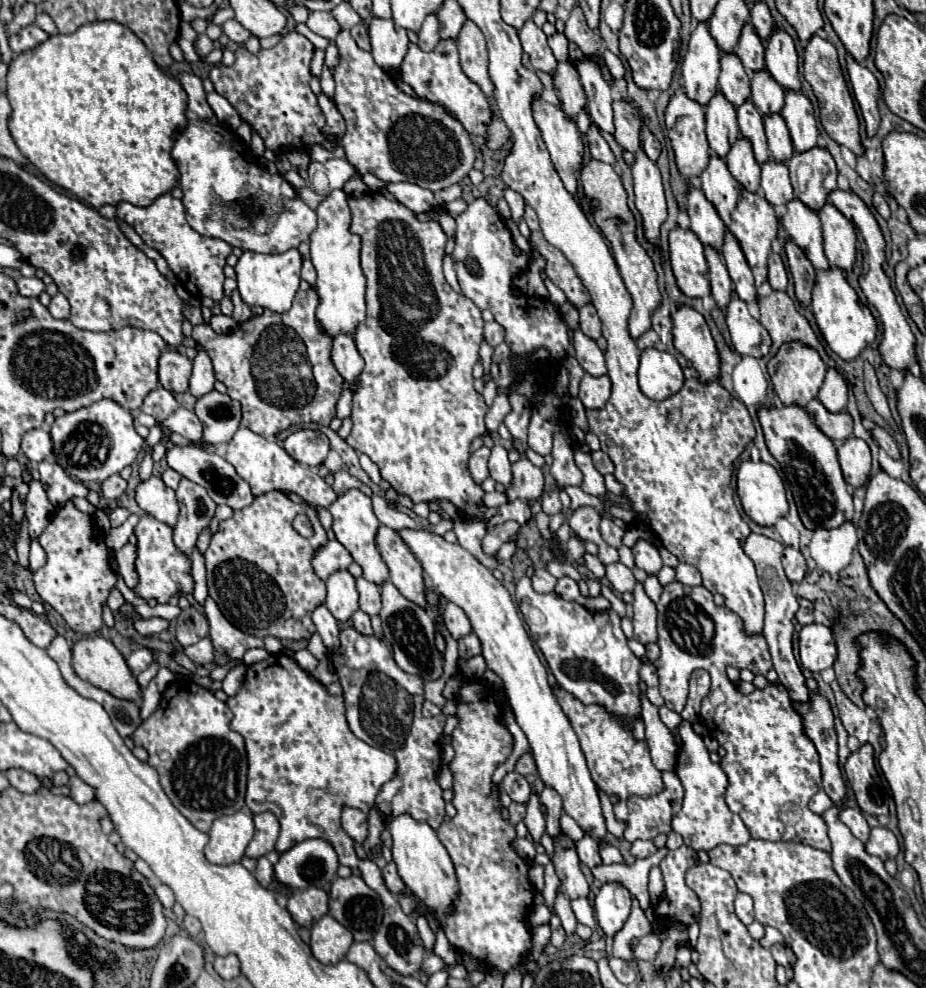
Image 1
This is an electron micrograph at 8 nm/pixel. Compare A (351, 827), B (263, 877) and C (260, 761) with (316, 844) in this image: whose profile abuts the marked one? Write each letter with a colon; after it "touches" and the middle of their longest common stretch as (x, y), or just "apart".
A: apart
B: touches (273, 869)
C: touches (312, 838)

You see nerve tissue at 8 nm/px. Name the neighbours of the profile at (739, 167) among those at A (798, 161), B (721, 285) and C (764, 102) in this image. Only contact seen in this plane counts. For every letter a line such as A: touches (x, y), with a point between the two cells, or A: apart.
A: apart
B: apart
C: apart

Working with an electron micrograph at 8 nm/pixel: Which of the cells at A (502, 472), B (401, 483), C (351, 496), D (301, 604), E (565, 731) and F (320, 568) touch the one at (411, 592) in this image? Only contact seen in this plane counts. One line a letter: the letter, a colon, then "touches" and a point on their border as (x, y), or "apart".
A: apart
B: apart
C: touches (380, 553)
D: apart
E: touches (415, 556)
F: apart

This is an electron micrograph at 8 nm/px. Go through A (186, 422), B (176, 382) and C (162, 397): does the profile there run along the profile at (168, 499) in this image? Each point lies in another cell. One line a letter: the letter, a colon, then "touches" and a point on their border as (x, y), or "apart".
A: apart
B: apart
C: apart

